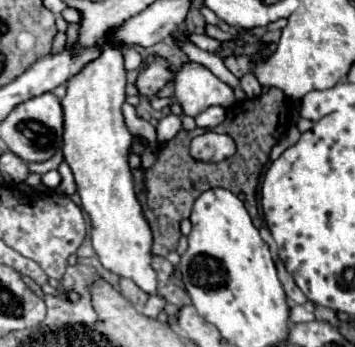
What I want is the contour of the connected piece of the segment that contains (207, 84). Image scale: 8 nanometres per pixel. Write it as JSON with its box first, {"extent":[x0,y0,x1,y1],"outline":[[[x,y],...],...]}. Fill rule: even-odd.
{"extent":[175,61,235,115],"outline":[[[187,61],[175,73],[175,97],[183,107],[185,115],[199,115],[211,105],[229,107],[235,103],[233,89],[219,81],[201,63]]]}

